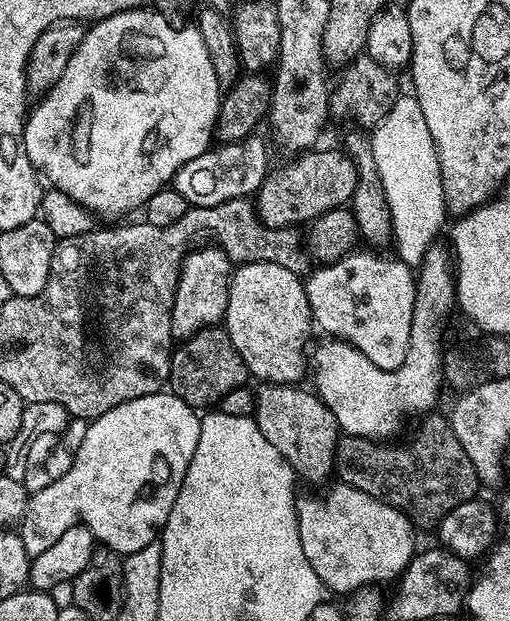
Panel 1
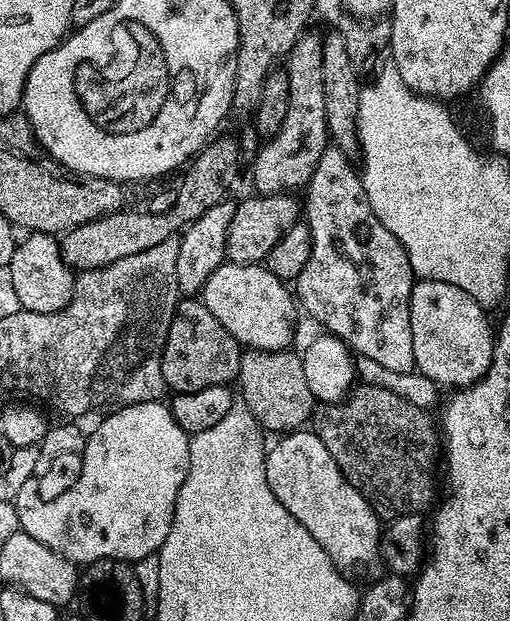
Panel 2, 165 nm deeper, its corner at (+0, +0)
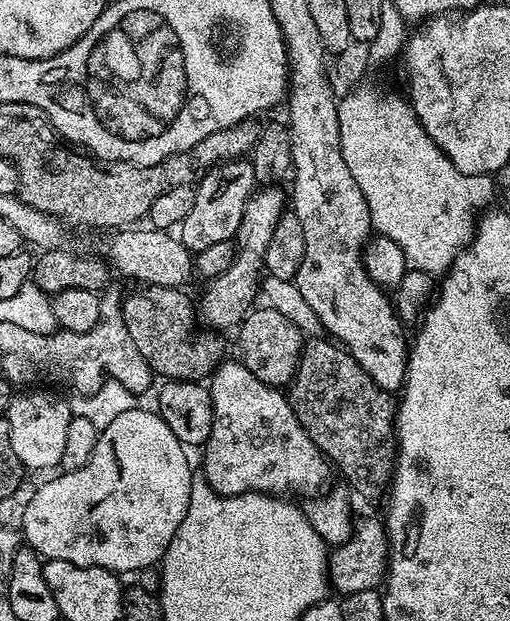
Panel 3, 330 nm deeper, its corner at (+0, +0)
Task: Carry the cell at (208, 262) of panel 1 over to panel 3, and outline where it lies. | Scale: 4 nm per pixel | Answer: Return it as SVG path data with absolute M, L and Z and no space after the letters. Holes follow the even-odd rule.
M248 158L228 160L208 170L195 185L196 197L190 214L186 214L184 221L178 225L178 239L190 253L207 250L217 242L226 242L235 237L238 226L242 222L244 203L252 195L256 183L252 162Z

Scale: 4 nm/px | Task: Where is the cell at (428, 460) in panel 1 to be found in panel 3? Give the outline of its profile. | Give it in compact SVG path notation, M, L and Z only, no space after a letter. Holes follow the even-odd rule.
M307 337L300 351L299 364L288 386L287 398L299 425L321 453L342 472L352 486L351 491L374 500L385 495L395 468L396 405L395 397L380 388L348 350L327 337Z

